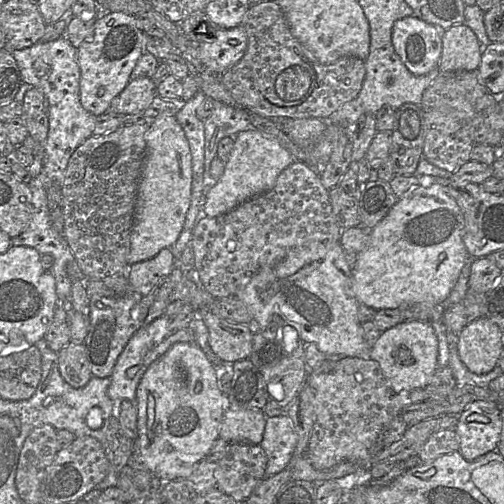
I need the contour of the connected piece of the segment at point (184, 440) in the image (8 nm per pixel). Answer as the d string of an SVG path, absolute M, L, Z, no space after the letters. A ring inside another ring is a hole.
M177 342L173 344L162 356L156 359L142 376L136 391L135 403L137 406L137 430L138 436L133 441L133 455L139 456L141 462L163 482L185 479L197 464L202 461L214 442L219 438L219 430L226 410L225 394L218 387L215 366L210 363L205 353L195 342Z

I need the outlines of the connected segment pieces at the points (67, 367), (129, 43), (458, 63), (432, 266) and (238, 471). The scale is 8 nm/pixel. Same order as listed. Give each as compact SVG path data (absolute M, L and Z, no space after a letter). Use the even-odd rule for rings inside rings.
M71 340L57 353L62 378L73 388L84 387L93 377L85 344Z
M110 12L98 18L92 32L78 47L81 72L80 101L95 116L108 112L112 100L130 81L130 75L144 50L144 32L136 25L134 15Z
M465 24L453 25L441 36L442 53L438 68L441 72L476 71L483 48L477 36Z
M435 182L430 186L418 186L409 189L396 204L390 209L388 214L370 231L369 242L366 248L358 253L355 268L352 270L352 291L360 304L365 304L377 311L383 309L396 309L402 305L415 303L432 303L441 305L452 291L460 272L465 265L469 254L463 241L464 219L457 202L445 191L445 187Z
M231 443L226 454L217 462L216 488L236 501L244 502L251 496L254 488L265 478L267 456L260 445L250 443Z

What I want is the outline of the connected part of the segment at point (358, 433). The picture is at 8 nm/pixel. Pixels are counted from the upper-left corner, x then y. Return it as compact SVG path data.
M341 357L328 373L309 371L306 384L314 390L314 422L307 448L307 457L313 468L324 470L343 461L368 458L372 446L390 422L389 405L395 394L379 364L371 358Z

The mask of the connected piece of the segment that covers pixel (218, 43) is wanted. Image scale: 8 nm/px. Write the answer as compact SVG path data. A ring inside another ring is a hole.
M243 25L230 29L217 28L213 41L195 45L203 65L211 71L223 74L244 56L247 34Z

